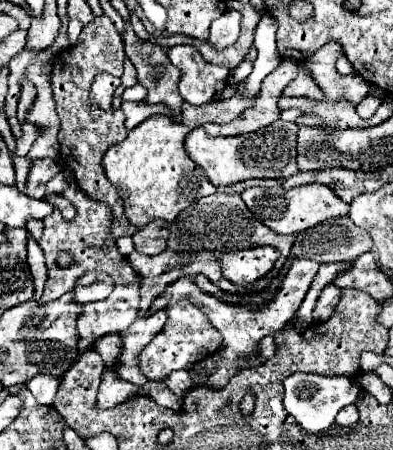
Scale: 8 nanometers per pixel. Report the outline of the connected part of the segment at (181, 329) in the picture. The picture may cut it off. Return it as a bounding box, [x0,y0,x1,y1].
[138,301,222,379]

